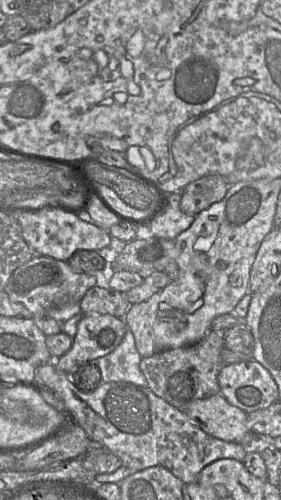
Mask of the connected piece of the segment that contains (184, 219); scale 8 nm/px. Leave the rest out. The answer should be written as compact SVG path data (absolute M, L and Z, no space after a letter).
M183 190L166 193L167 205L155 219L146 226L135 226L135 239L149 239L152 237L175 240L193 223L195 216L187 215L180 209L180 200Z

